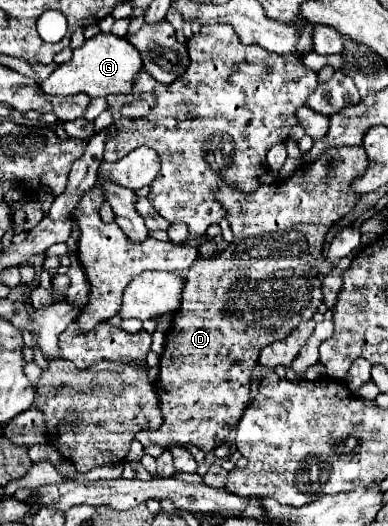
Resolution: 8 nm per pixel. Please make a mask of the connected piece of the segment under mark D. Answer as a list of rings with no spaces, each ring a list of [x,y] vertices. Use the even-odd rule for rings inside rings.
[[[362,145],[338,147],[338,151],[330,151],[330,155],[338,159],[330,171],[326,171],[326,163],[302,163],[292,178],[262,185],[254,193],[242,193],[232,189],[232,185],[222,185],[214,191],[228,213],[226,219],[234,231],[234,241],[212,259],[200,257],[194,261],[186,275],[182,307],[172,319],[172,333],[166,331],[160,375],[156,379],[164,423],[158,431],[138,431],[136,439],[144,447],[154,443],[162,447],[194,445],[206,453],[214,451],[226,441],[250,403],[252,371],[258,365],[262,347],[286,339],[298,323],[312,319],[318,311],[318,305],[322,303],[322,283],[314,277],[316,271],[310,271],[310,261],[322,255],[328,229],[348,215],[360,201],[360,195],[356,195],[350,185],[354,179],[362,177],[368,167],[368,157]]]

